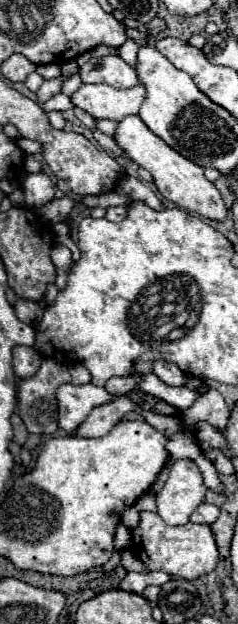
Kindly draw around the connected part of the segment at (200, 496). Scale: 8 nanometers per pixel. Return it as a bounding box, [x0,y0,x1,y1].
[155,460,207,526]

